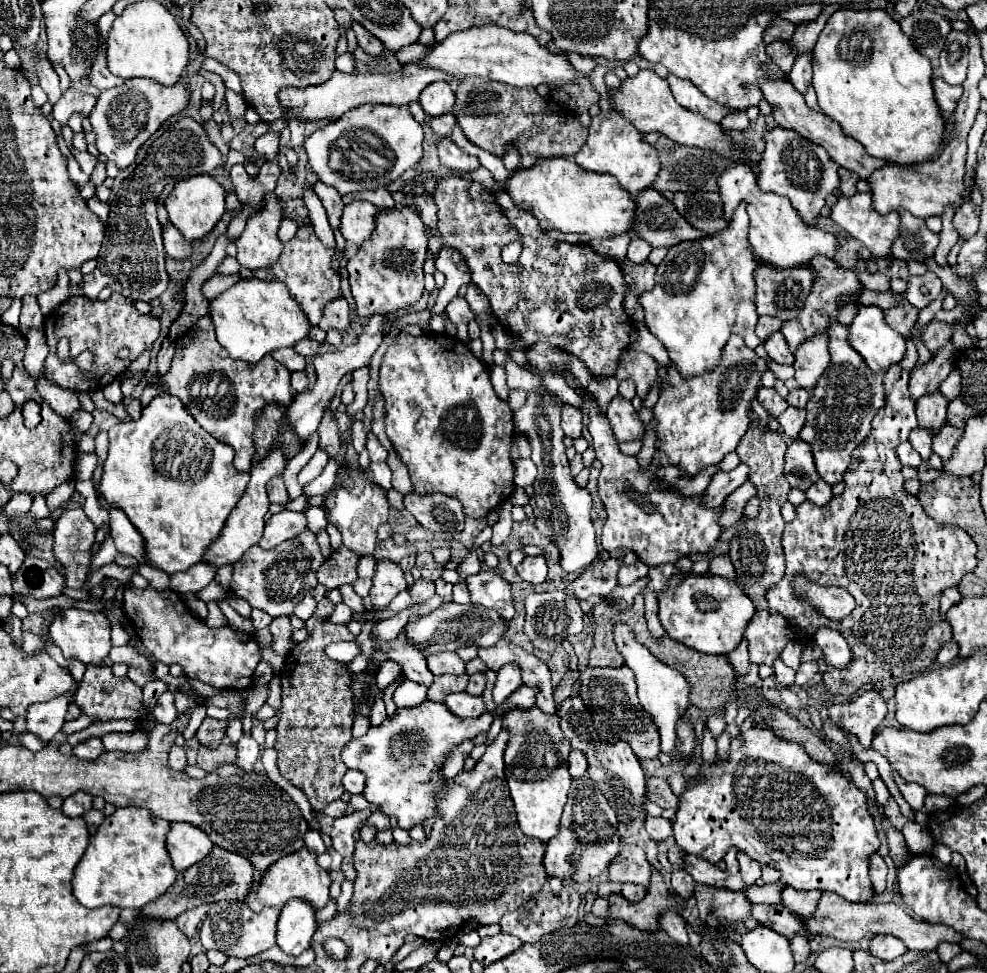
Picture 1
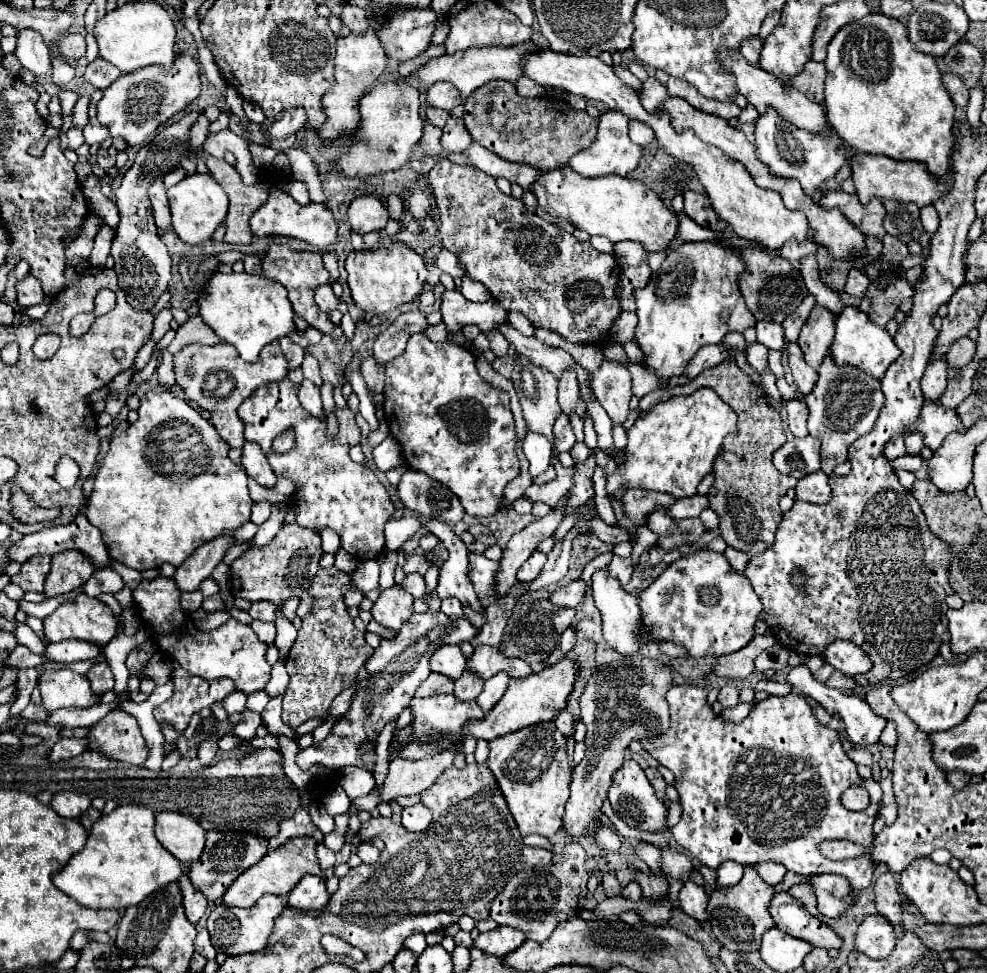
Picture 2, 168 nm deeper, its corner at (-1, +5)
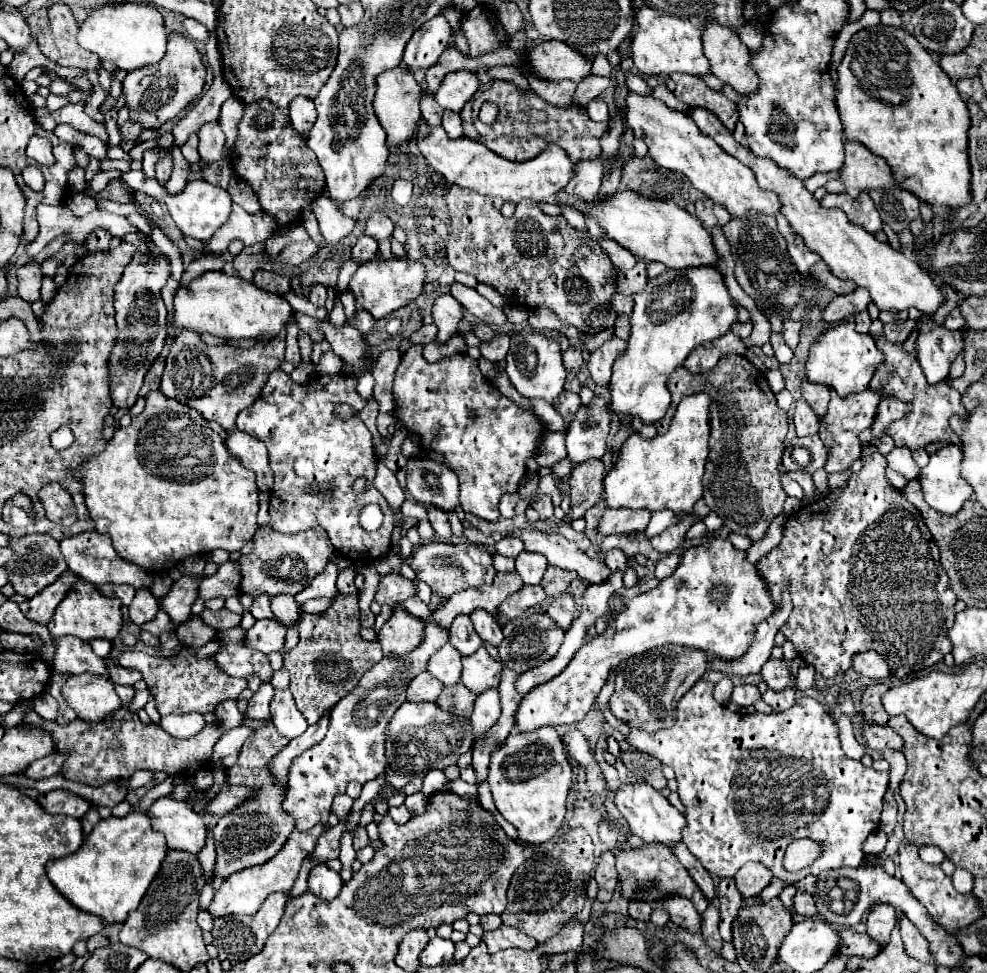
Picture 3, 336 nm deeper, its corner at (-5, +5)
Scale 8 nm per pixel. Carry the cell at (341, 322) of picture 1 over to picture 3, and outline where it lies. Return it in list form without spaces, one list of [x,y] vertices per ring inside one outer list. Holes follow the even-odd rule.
[[[312,284],[312,286],[310,286],[310,292],[308,292],[308,300],[310,300],[314,306],[326,306],[328,288],[322,286],[322,284]]]

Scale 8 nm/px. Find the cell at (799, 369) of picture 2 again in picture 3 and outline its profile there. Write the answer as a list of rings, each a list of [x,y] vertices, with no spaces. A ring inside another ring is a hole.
[[[808,378],[802,380],[802,398],[812,406],[812,410],[822,418],[826,412],[826,404],[830,400],[830,392],[822,384],[814,384]]]

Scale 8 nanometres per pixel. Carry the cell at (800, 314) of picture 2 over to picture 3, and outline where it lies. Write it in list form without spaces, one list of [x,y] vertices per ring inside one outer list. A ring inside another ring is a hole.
[[[786,320],[784,328],[782,328],[782,336],[784,336],[784,340],[786,340],[786,344],[788,344],[790,348],[796,348],[796,344],[798,344],[798,334],[800,334],[800,328],[802,328],[802,324],[800,324],[800,322]]]

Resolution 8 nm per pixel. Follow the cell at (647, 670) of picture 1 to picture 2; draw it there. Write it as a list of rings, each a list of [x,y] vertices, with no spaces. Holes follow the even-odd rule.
[[[606,568],[594,572],[592,578],[592,596],[594,596],[594,604],[602,614],[602,622],[604,622],[604,640],[620,654],[628,656],[638,652],[640,648],[640,608],[638,608],[638,598],[630,596],[620,584],[618,580],[614,580]]]

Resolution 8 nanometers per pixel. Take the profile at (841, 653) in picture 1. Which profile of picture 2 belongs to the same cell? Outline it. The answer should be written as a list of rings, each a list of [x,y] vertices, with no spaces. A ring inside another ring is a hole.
[[[836,640],[826,648],[826,660],[836,670],[846,672],[848,676],[858,676],[872,668],[870,656],[866,656],[856,644],[844,640]]]

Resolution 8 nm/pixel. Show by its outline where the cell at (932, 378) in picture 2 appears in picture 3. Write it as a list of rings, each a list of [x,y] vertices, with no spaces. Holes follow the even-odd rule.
[[[926,322],[920,328],[920,336],[916,340],[918,362],[924,370],[928,384],[938,384],[948,378],[950,364],[964,348],[964,340],[960,332],[952,332],[934,322]]]

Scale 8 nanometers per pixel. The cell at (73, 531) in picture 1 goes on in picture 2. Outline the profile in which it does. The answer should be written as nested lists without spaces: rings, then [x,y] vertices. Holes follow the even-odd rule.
[[[66,550],[52,556],[52,570],[46,578],[46,598],[56,598],[60,594],[72,592],[86,584],[92,576],[94,568],[90,568],[90,560],[82,556],[78,550]]]

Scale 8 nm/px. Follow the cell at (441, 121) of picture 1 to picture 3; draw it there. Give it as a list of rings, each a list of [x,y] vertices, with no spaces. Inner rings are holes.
[[[428,94],[422,96],[422,118],[430,124],[430,126],[440,126],[442,124],[442,114],[444,114],[444,108],[436,104],[436,100]]]

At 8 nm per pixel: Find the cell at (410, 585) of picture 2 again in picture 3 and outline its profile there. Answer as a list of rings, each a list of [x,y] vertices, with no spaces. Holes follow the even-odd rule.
[[[388,574],[388,576],[380,578],[380,586],[374,594],[374,600],[378,604],[394,606],[396,602],[404,602],[416,594],[418,594],[418,590],[412,580],[400,576],[400,574]]]

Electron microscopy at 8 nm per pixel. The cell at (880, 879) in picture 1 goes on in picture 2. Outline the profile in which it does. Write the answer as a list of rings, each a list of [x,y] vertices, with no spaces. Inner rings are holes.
[[[886,872],[882,876],[878,876],[876,886],[874,886],[874,894],[876,894],[876,910],[878,914],[886,916],[890,920],[890,924],[894,926],[894,930],[900,934],[902,930],[902,908],[900,908],[900,894],[898,894],[898,882],[892,876],[892,872]]]

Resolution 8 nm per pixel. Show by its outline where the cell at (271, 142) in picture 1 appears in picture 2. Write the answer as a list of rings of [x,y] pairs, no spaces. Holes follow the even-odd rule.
[[[290,108],[290,110],[284,112],[282,120],[274,122],[274,124],[266,130],[266,134],[268,134],[270,138],[286,138],[286,136],[290,136],[290,134],[296,134],[296,132],[298,132],[300,128],[304,128],[306,124],[308,124],[306,112],[302,112],[302,108]]]

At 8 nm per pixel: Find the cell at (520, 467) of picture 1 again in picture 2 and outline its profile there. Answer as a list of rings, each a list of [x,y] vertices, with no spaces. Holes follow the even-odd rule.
[[[520,472],[518,478],[514,478],[506,488],[504,488],[504,496],[502,496],[502,504],[504,506],[512,506],[514,500],[518,500],[526,488],[532,484],[532,478],[530,478],[530,472]]]

